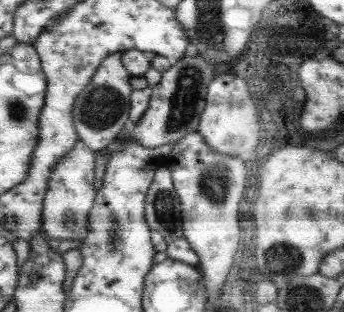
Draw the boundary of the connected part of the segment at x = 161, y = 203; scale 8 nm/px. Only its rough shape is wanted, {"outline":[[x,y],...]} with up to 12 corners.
{"outline":[[167,165],[152,181],[144,212],[169,258],[199,264],[183,233]]}

